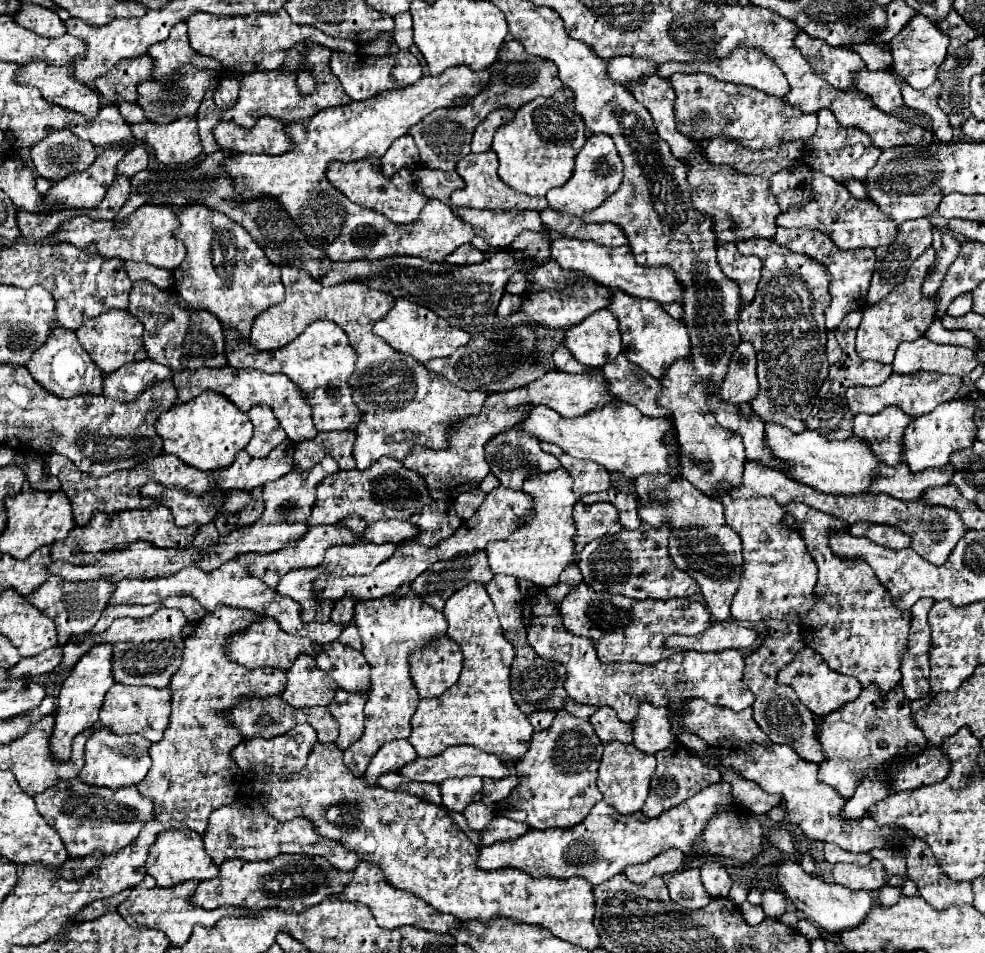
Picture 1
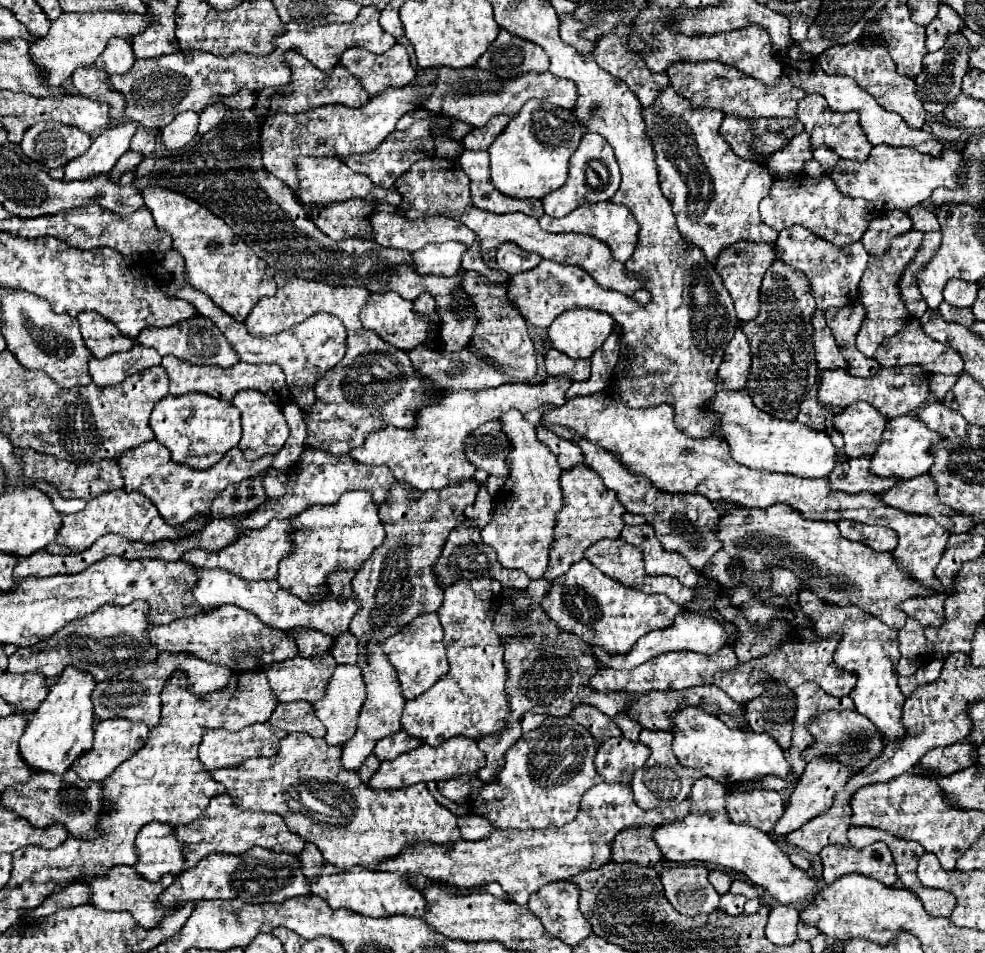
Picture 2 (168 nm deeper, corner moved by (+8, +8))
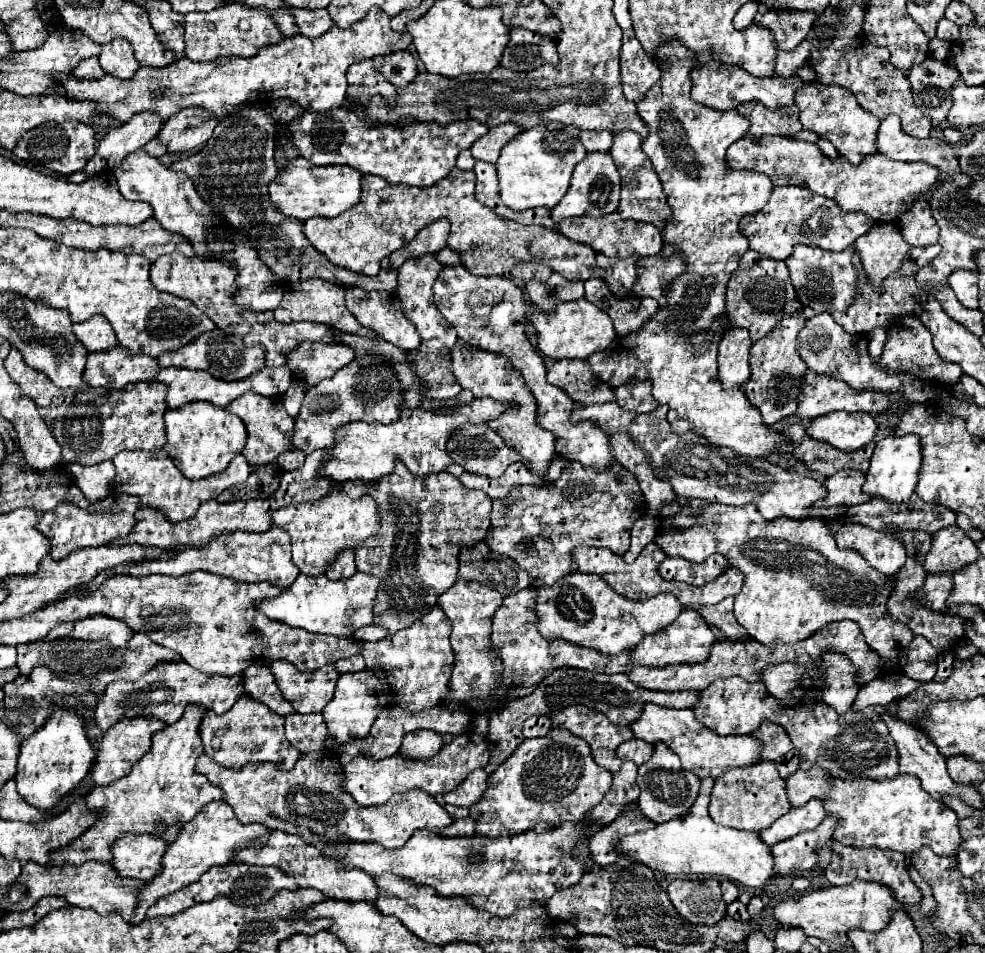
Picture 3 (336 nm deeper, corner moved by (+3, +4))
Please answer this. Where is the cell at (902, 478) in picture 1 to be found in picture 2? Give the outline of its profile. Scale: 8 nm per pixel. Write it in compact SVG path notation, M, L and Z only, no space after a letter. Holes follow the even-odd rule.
M870 456L846 460L846 464L842 464L842 468L834 468L834 472L828 478L830 478L830 484L834 490L844 490L850 494L856 494L856 492L882 494L900 482L894 476L882 478L882 476L872 474Z

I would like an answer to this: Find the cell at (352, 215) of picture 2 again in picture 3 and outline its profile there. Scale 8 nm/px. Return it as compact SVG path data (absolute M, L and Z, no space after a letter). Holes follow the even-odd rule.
M453 168L447 178L431 188L393 186L379 176L363 176L361 186L361 200L355 208L349 208L331 220L315 216L303 224L309 242L333 264L351 272L377 276L379 262L387 254L403 248L421 228L425 228L425 224L431 224L437 218L447 218L451 222L451 250L461 256L463 266L475 276L507 276L519 262L541 262L571 282L599 278L599 270L595 268L595 250L591 246L571 242L561 232L547 230L543 226L511 222L479 204L475 198L473 170ZM473 248L477 248L477 264L465 264L469 262Z

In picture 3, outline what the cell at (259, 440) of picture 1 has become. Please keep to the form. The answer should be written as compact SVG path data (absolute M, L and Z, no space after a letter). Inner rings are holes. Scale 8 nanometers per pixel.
M245 392L241 398L233 400L227 410L231 414L237 414L243 424L247 426L247 434L249 440L243 448L243 456L245 460L253 466L259 464L271 464L273 460L277 460L279 454L287 452L287 440L291 440L291 428L293 428L293 418L285 412L283 402L279 398L265 398L261 394L255 392Z

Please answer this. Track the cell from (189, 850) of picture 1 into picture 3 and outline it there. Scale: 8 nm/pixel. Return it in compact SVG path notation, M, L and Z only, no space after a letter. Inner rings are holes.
M123 834L111 846L111 868L123 878L151 880L159 874L163 852L169 844L151 834Z

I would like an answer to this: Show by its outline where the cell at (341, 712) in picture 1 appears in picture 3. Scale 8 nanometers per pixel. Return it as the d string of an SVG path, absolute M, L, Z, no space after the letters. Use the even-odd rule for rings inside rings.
M364 669L359 672L351 672L351 674L343 674L337 680L337 688L335 688L335 696L333 700L327 704L327 708L323 708L323 718L327 722L329 732L335 736L335 740L339 744L345 744L353 738L363 738L367 736L367 732L371 730L377 714L387 706L387 698L381 690L381 682L375 672Z

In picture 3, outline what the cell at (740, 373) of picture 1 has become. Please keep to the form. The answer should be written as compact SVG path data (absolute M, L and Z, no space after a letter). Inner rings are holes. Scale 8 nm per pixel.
M729 328L719 344L719 382L723 388L735 388L749 380L749 332L743 328Z

